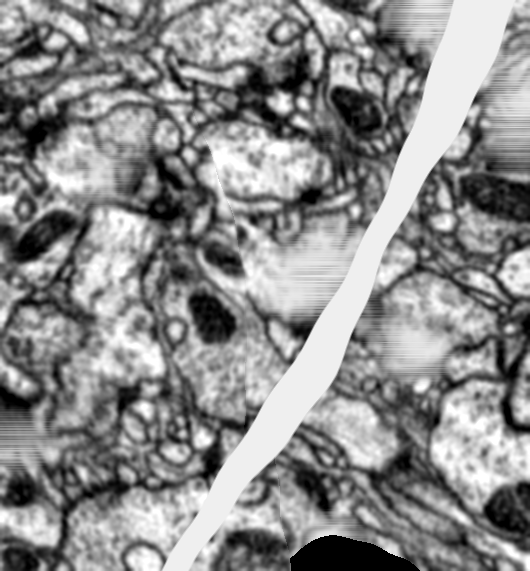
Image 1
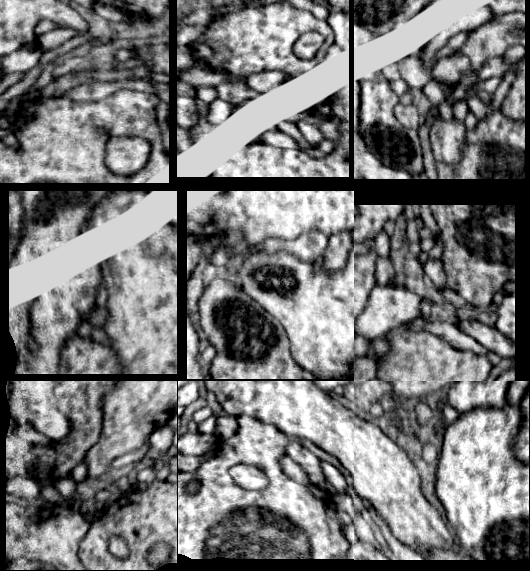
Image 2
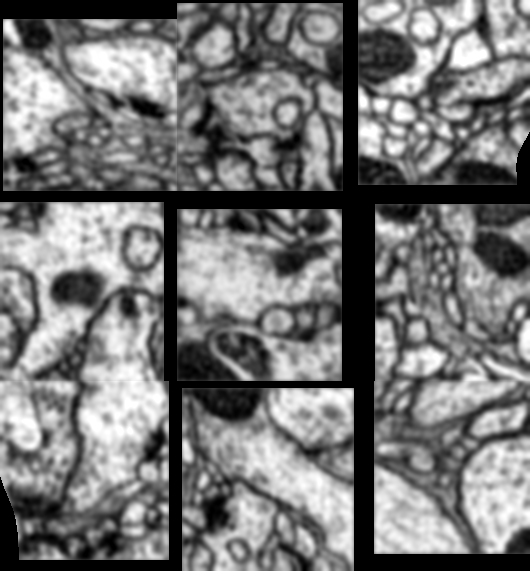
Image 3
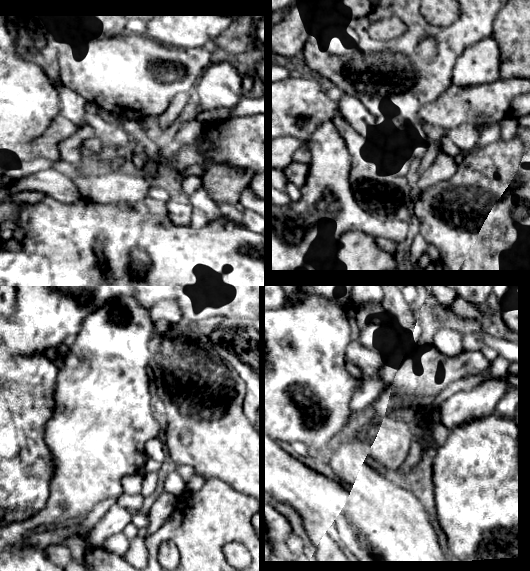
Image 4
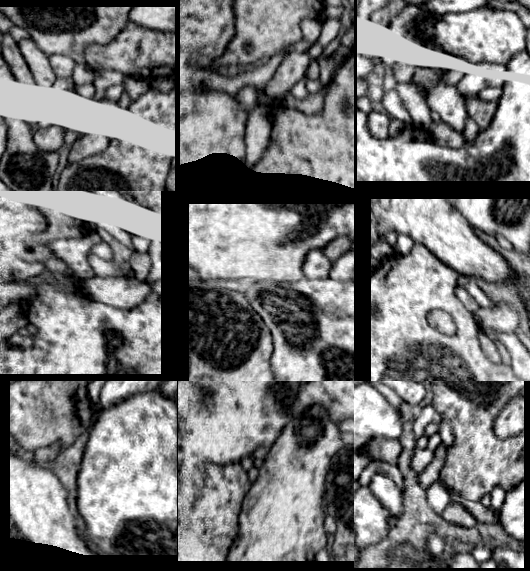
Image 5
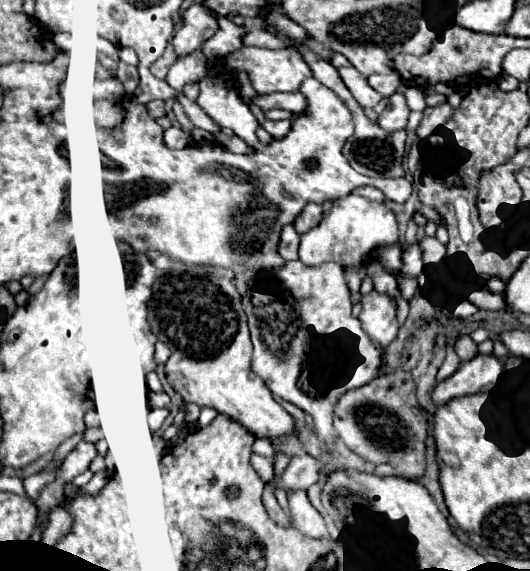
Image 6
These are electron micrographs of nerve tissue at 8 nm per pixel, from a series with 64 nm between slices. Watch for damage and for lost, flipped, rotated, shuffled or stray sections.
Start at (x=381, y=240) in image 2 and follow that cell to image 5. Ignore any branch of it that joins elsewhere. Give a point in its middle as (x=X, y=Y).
(x=383, y=449)

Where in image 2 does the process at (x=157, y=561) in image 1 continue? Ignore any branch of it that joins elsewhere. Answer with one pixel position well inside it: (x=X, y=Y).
(x=159, y=554)

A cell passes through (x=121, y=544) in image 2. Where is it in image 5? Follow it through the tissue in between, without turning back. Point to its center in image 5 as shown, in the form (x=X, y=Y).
(x=259, y=124)

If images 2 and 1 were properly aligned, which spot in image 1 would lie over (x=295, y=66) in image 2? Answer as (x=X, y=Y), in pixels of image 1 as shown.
(x=272, y=57)

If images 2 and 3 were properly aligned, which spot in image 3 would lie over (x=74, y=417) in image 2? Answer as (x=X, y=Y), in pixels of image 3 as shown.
(x=56, y=432)

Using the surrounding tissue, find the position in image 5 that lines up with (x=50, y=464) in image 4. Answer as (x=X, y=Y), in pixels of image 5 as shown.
(x=239, y=4)

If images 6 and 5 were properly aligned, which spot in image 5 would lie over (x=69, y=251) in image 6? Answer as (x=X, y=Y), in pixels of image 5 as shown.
(x=297, y=416)

